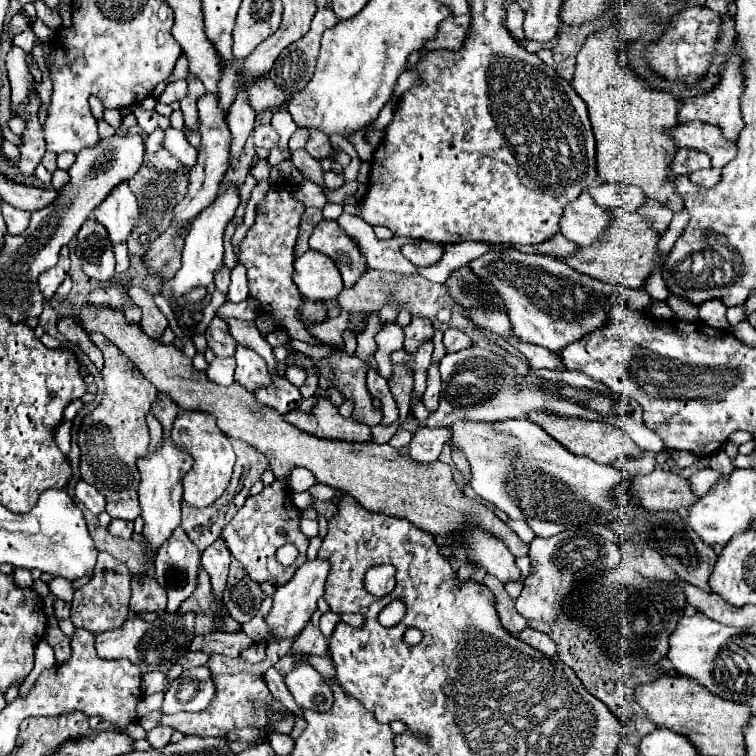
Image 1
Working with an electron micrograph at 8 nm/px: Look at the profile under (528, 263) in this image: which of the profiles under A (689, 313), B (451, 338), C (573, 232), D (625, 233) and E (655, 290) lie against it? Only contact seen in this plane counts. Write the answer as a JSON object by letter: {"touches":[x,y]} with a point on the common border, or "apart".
{"A":{"touches":[670,308]},"B":"apart","C":"apart","D":{"touches":[594,277]},"E":{"touches":[650,296]}}

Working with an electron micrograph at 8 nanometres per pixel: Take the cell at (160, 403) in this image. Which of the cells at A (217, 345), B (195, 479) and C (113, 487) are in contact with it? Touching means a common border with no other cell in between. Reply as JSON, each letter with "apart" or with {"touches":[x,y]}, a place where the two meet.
{"A":"apart","B":{"touches":[172,424]},"C":{"touches":[153,400]}}

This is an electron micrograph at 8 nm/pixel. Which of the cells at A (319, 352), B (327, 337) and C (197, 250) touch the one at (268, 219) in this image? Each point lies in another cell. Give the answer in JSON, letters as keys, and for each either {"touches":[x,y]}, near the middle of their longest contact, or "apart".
{"A":{"touches":[306,342]},"B":{"touches":[314,335]},"C":"apart"}

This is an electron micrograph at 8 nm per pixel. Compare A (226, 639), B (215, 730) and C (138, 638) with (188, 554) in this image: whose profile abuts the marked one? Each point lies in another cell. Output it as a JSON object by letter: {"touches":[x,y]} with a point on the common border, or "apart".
{"A":"apart","B":"apart","C":{"touches":[172,611]}}

